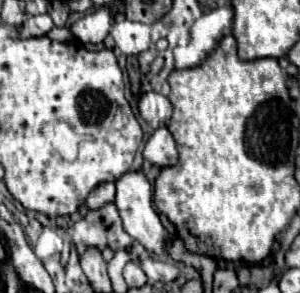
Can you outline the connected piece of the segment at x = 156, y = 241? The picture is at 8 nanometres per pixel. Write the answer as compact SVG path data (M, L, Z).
M141 170L133 172L125 172L121 174L121 178L115 180L115 186L117 186L117 194L115 194L115 206L121 214L121 220L123 220L123 228L129 236L133 236L139 244L143 244L149 252L157 252L161 254L165 250L165 228L159 220L159 214L155 212L153 208L153 192L151 192L151 184L149 180L145 178L145 174Z

